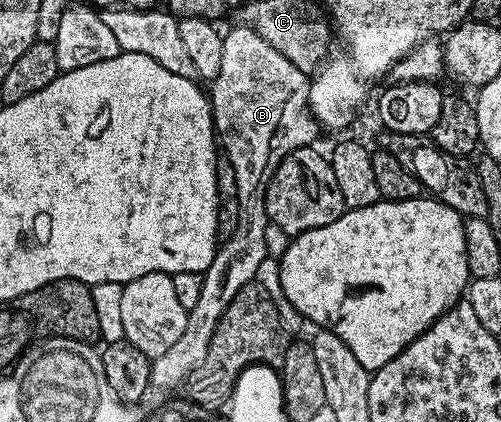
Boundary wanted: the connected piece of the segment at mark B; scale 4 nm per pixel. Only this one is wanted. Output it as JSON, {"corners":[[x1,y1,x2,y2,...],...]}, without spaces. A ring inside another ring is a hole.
{"corners":[[237,27,230,33,227,31,222,37,224,55,220,57,220,74,216,74,211,87,214,89,209,89,208,95,210,111,214,114,217,143,236,174,236,184,242,184,242,189,238,192,238,225,233,234,221,241,218,251,214,253,212,266,208,266,208,270,202,273,200,299,197,300,196,306,192,306,187,311,184,334,180,334,180,339,168,350,164,350,164,354,153,357,150,366,150,382,155,389,157,387,174,388,177,384,178,387,185,385,188,377,200,366,200,362,204,362,204,354,208,354,212,334,216,334,216,326,224,310,228,310,232,298,240,294,245,284,254,283,256,266,260,266,260,262,264,262,268,254,268,248,266,248,266,228,268,229,266,188,270,185,274,171,280,166,288,149,313,145,318,132,320,133,320,125,311,116,308,107,310,80,307,73,292,62,285,60,280,53,272,51,251,28]]}

